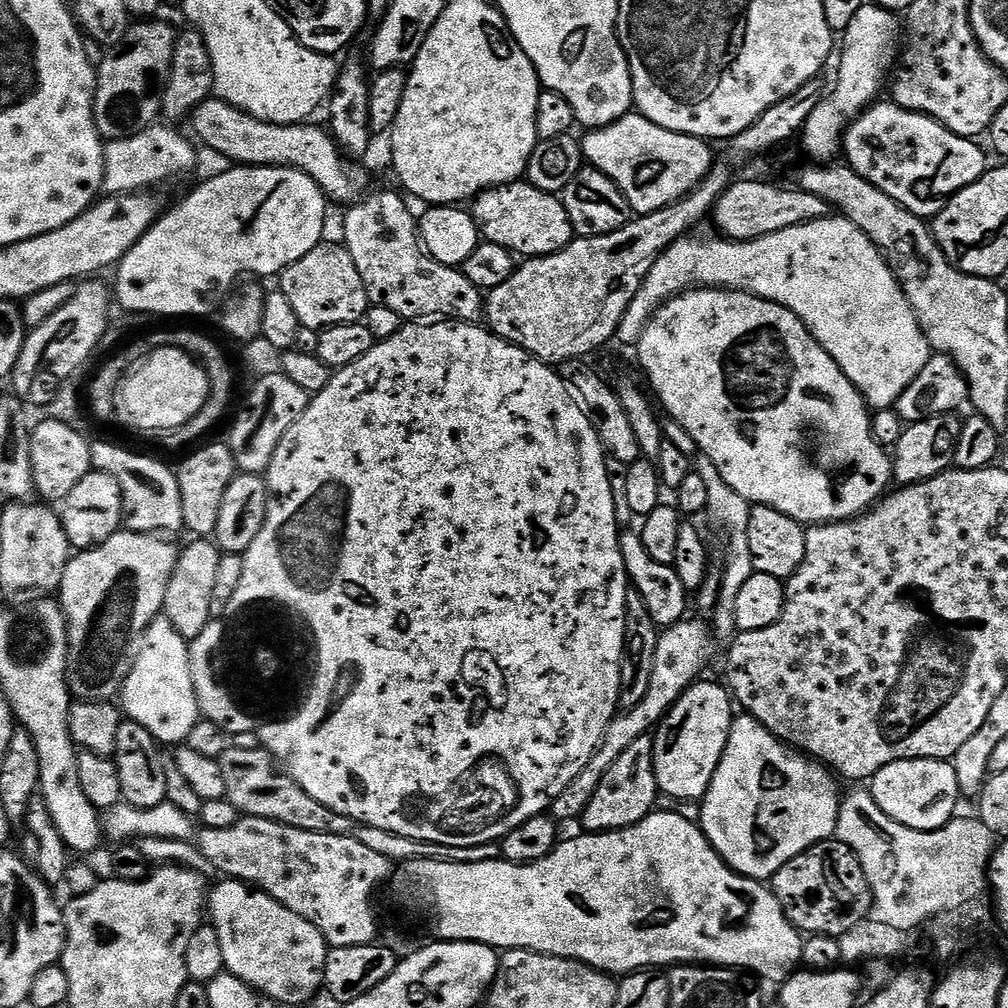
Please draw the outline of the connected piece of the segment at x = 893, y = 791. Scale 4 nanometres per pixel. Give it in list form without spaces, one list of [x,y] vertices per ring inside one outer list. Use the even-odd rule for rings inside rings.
[[[928,757],[888,763],[872,777],[870,791],[888,817],[923,832],[932,832],[948,824],[955,817],[954,810],[960,802],[960,787],[951,761]]]

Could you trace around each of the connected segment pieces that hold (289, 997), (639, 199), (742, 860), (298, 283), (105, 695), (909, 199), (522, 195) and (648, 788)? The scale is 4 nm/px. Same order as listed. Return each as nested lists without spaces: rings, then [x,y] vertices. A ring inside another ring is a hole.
[[[224,878],[216,889],[211,889],[206,900],[206,912],[214,930],[218,930],[218,942],[222,945],[222,958],[225,969],[232,976],[237,976],[246,982],[261,996],[276,1001],[277,1005],[304,1004],[317,991],[324,986],[324,971],[326,958],[329,954],[328,943],[323,934],[315,928],[306,918],[294,914],[294,910],[286,910],[274,898],[245,884],[243,880]]]
[[[639,114],[626,115],[618,122],[599,129],[597,136],[600,137],[596,140],[595,168],[620,187],[622,194],[628,199],[629,209],[641,216],[654,210],[662,210],[683,198],[690,190],[697,188],[714,163],[713,145],[709,141],[699,140],[697,136],[683,136],[674,130],[666,130]]]
[[[740,714],[733,719],[730,738],[726,742],[726,750],[718,762],[718,770],[714,770],[714,778],[710,782],[708,793],[705,794],[700,804],[700,819],[698,823],[703,828],[708,841],[714,846],[716,853],[734,871],[743,876],[749,876],[751,880],[768,882],[771,881],[773,874],[778,870],[782,870],[782,866],[786,866],[786,862],[790,862],[810,846],[835,837],[836,823],[838,822],[838,814],[840,813],[840,801],[842,799],[842,791],[840,792],[840,788],[836,783],[838,783],[837,777],[825,765],[801,754],[797,749],[785,744],[784,741],[780,740],[774,734],[770,734],[770,730],[762,727],[753,716]]]
[[[320,243],[306,254],[306,258],[298,258],[298,262],[285,268],[278,277],[278,291],[286,294],[290,306],[294,306],[294,314],[298,314],[298,322],[304,330],[361,323],[370,307],[366,286],[362,274],[358,274],[358,266],[354,266],[354,258],[350,258],[343,243],[328,243]]]
[[[121,530],[96,548],[77,551],[69,560],[58,589],[58,599],[68,623],[68,690],[77,701],[112,702],[121,695],[144,632],[150,622],[161,615],[166,586],[170,582],[170,574],[174,574],[178,548],[164,540],[167,539],[156,534]]]
[[[891,102],[880,103],[873,103],[849,124],[842,145],[843,155],[848,155],[848,167],[915,216],[937,216],[950,197],[984,175],[983,150],[975,139],[954,134],[921,112],[911,112]]]
[[[527,182],[488,188],[471,201],[470,211],[484,240],[506,246],[520,258],[553,256],[574,239],[572,223],[564,209],[563,199],[551,192],[538,190]]]
[[[652,736],[638,738],[622,758],[606,770],[602,782],[598,782],[598,790],[594,790],[594,798],[590,798],[590,806],[586,806],[582,817],[583,831],[590,832],[621,832],[623,828],[642,822],[657,807],[656,775],[654,774],[654,754],[652,753]]]

